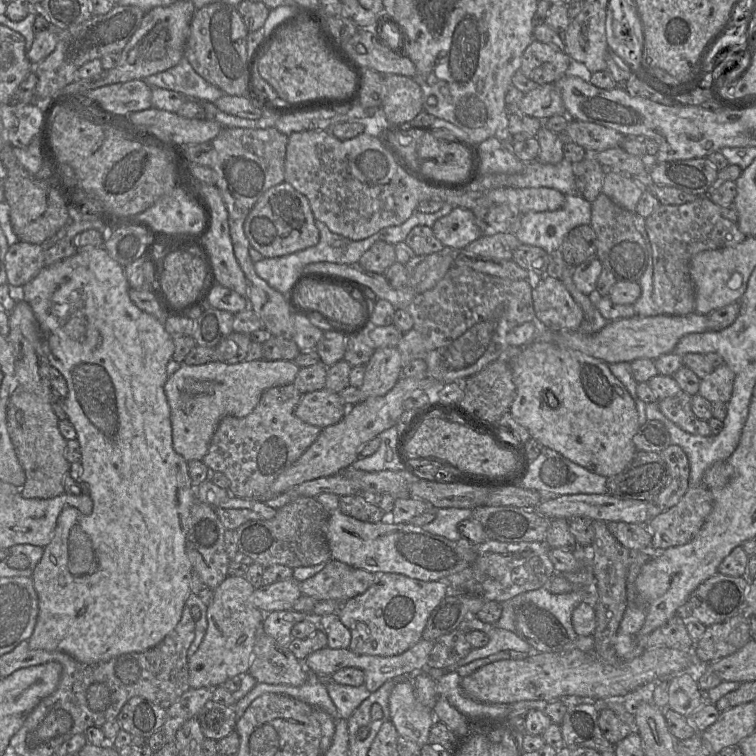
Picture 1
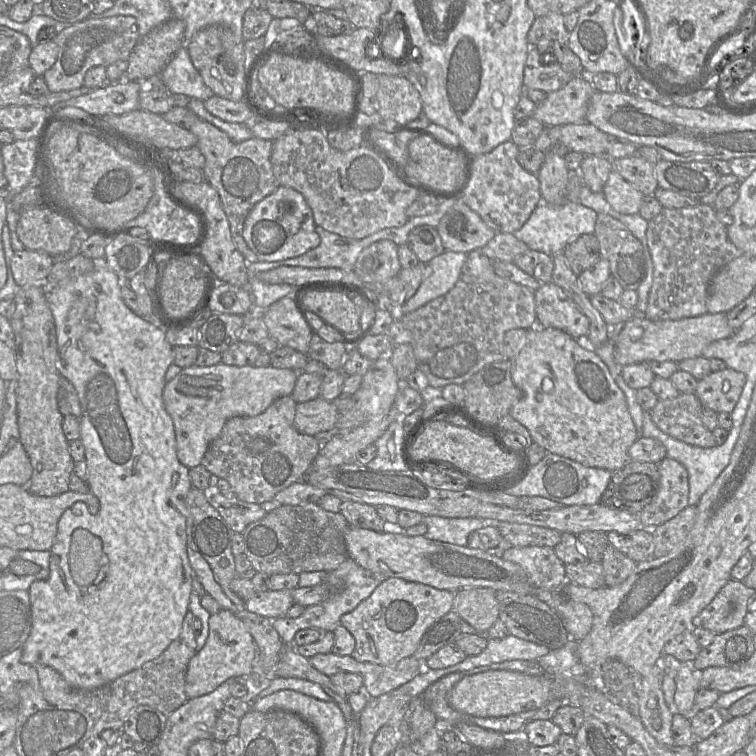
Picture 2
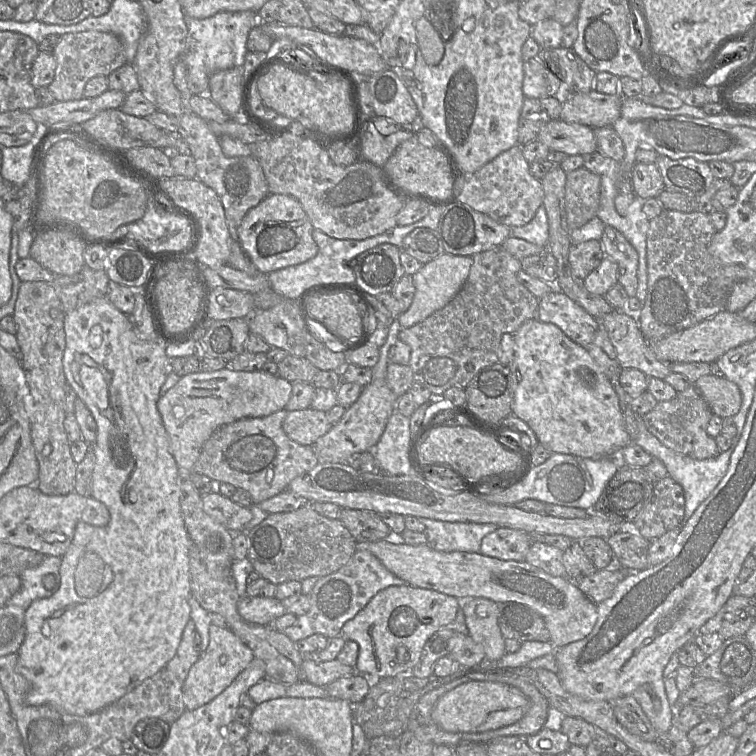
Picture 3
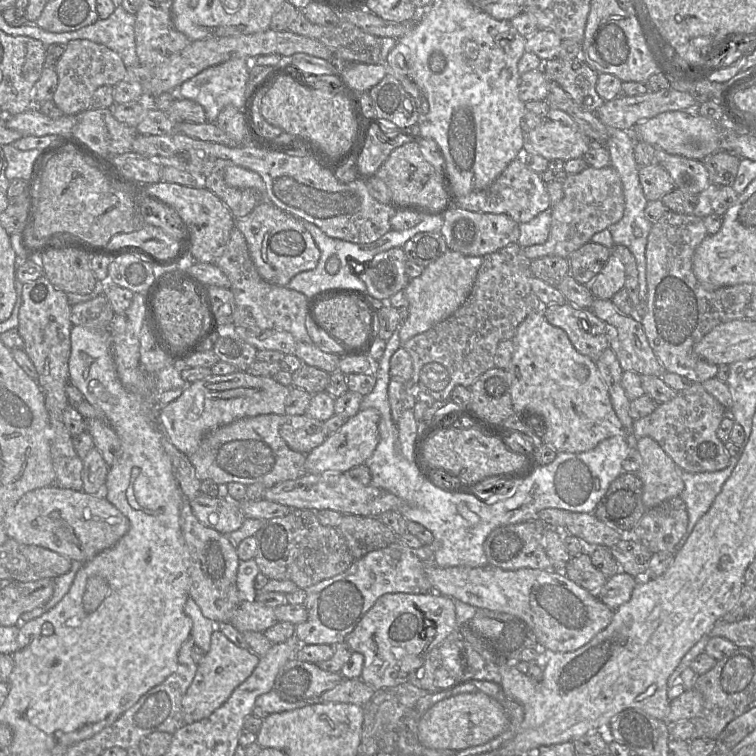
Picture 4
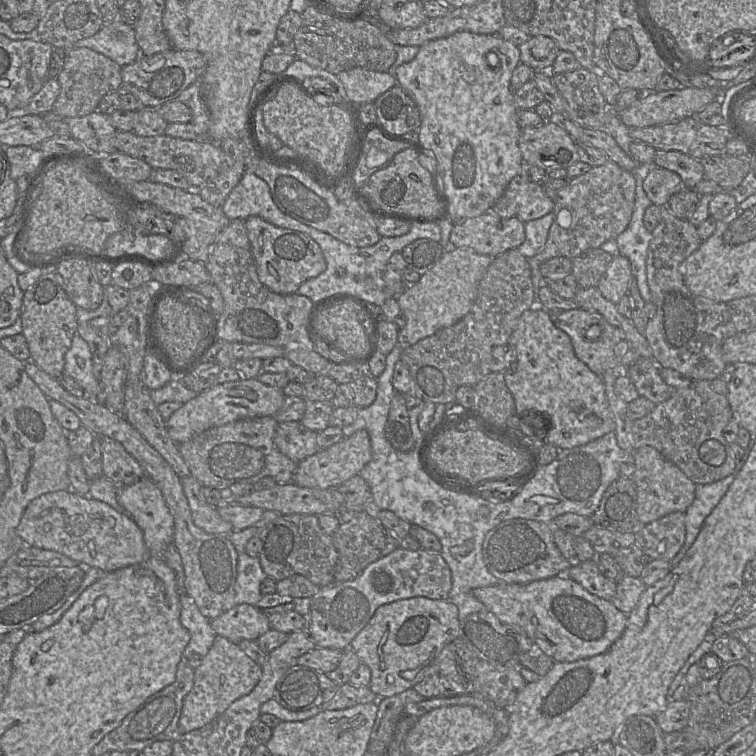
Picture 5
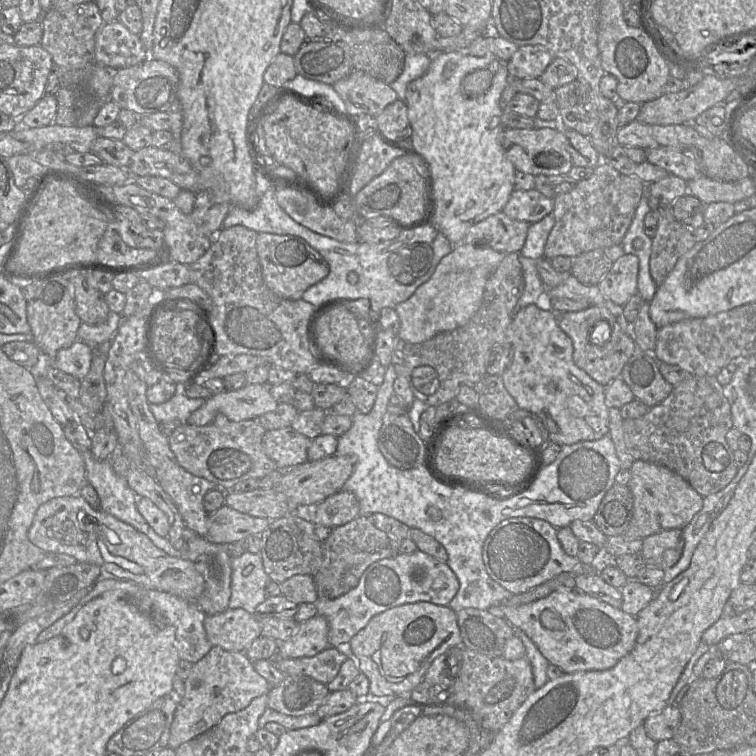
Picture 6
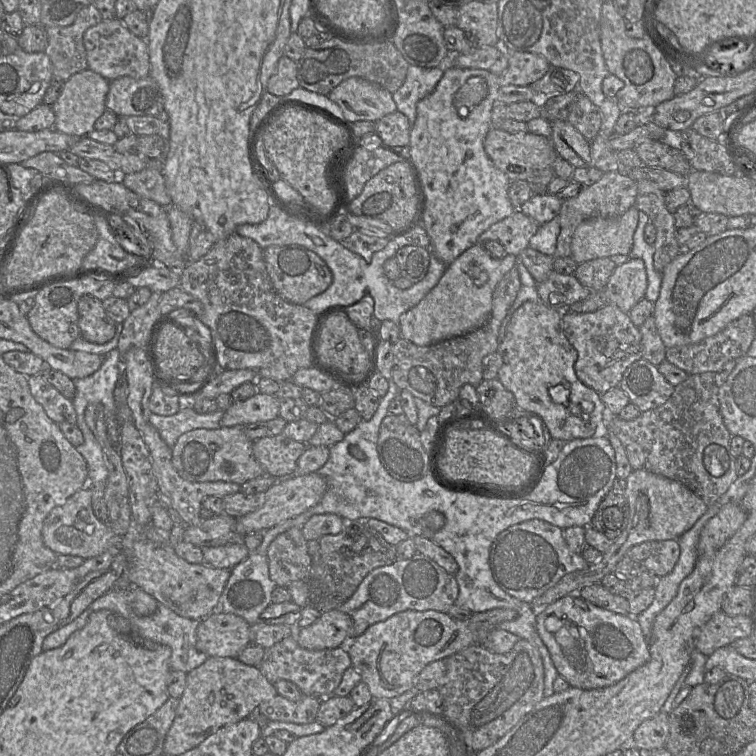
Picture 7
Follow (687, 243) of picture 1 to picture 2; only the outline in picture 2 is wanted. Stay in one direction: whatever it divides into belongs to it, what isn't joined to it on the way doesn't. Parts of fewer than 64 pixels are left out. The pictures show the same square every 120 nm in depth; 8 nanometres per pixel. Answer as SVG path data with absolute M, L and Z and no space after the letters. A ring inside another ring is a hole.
M699 203L696 206L692 207L683 207L683 208L662 208L661 212L648 221L648 227L646 231L647 244L652 256L653 261L653 282L648 296L648 305L647 309L644 312L643 316L649 320L658 321L658 320L678 320L682 318L700 316L707 313L706 301L708 297L708 287L710 281L714 274L723 266L728 264L733 259L744 254L742 250L737 248L728 238L727 226L720 222L716 216L716 210L713 206L707 204Z

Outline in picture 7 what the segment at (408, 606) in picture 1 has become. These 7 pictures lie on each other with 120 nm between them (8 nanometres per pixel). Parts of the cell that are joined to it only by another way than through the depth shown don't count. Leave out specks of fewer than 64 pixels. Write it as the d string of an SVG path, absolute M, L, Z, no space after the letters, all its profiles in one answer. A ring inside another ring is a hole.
M494 608L485 612L473 613L467 620L451 618L446 612L426 610L406 610L388 619L369 626L356 639L347 644L347 652L352 666L359 672L372 698L392 699L413 687L414 679L429 663L445 659L471 645L483 645L488 633L504 621L514 620L518 612L509 608Z

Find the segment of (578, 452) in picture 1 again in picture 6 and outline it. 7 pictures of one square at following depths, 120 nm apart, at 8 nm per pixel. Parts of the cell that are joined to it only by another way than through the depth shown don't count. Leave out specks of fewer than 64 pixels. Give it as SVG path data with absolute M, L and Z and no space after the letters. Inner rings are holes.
M543 302L540 306L530 304L517 312L506 331L506 346L511 351L511 362L505 371L502 373L501 378L504 386L509 394L514 398L518 407L523 410L535 413L543 422L547 429L550 441L559 445L572 445L580 441L598 440L609 433L609 408L605 401L605 388L591 378L585 371L578 368L573 362L573 343L568 335L566 335L558 325L558 314L552 311Z

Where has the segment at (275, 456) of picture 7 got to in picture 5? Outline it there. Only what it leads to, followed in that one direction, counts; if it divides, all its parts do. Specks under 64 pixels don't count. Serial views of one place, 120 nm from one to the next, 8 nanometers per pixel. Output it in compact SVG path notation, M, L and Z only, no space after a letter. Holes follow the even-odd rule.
M291 421L278 424L273 440L282 454L299 463L320 450L317 435L317 432L304 427L300 421Z

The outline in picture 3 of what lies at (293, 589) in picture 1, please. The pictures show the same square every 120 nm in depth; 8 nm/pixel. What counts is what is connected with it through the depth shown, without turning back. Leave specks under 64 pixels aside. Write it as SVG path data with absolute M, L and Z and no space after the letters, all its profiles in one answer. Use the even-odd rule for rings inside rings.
M248 597L239 599L238 613L250 624L271 626L273 622L284 615L286 610L276 597Z

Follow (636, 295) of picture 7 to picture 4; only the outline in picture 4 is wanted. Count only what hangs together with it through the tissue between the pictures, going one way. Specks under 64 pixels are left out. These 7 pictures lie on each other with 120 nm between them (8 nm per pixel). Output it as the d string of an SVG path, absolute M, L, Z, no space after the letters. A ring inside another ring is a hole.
M611 254L605 266L589 284L597 299L611 300L625 284L625 267L616 254Z

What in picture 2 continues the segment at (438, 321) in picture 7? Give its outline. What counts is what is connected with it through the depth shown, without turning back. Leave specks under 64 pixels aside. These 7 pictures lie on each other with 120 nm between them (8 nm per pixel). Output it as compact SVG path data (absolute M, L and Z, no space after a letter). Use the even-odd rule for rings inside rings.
M444 251L426 264L426 277L417 292L402 305L402 315L413 312L449 292L459 279L467 254Z

